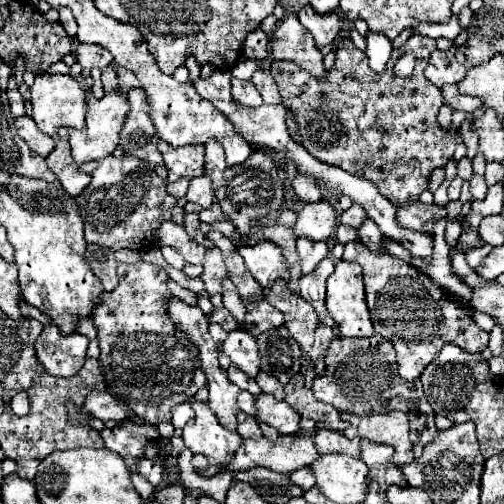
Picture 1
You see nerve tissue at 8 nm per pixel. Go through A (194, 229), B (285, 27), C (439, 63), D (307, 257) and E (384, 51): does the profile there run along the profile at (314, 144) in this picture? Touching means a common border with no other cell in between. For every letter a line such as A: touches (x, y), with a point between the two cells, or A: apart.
A: apart
B: touches (300, 67)
C: touches (424, 72)
D: apart
E: touches (370, 66)

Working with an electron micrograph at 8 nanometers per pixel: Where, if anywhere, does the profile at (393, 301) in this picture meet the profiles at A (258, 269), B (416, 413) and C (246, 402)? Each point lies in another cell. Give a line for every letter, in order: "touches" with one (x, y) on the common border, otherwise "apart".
A: apart
B: touches (395, 357)
C: apart

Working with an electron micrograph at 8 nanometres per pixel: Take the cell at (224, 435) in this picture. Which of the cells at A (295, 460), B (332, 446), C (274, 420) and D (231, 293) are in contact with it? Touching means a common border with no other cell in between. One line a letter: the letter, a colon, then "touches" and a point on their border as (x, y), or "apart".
A: touches (232, 456)
B: apart
C: apart
D: apart

